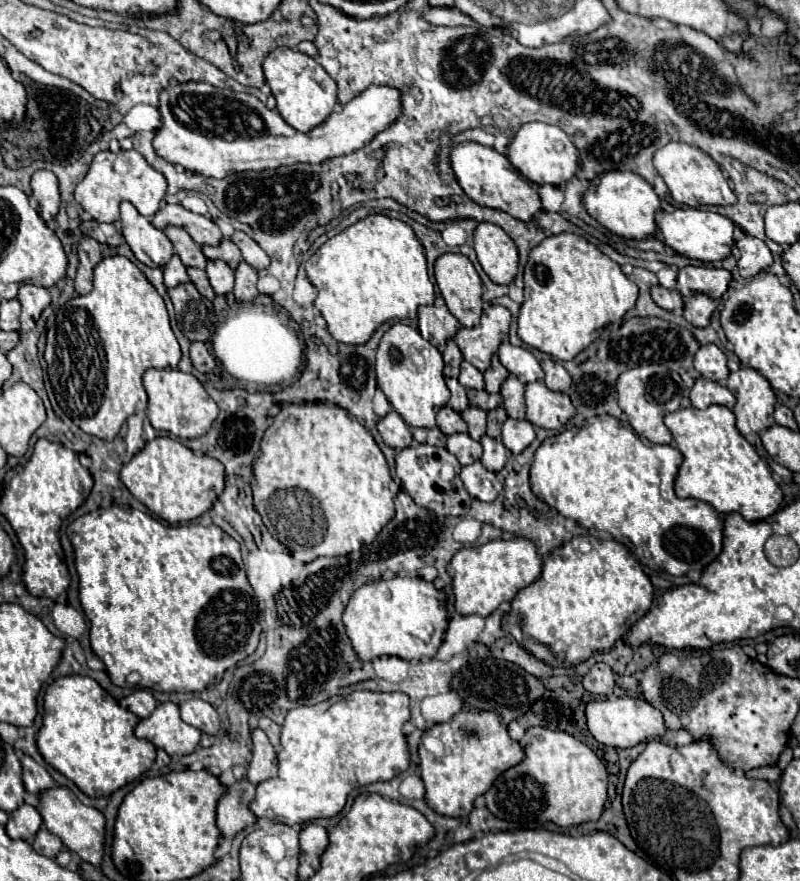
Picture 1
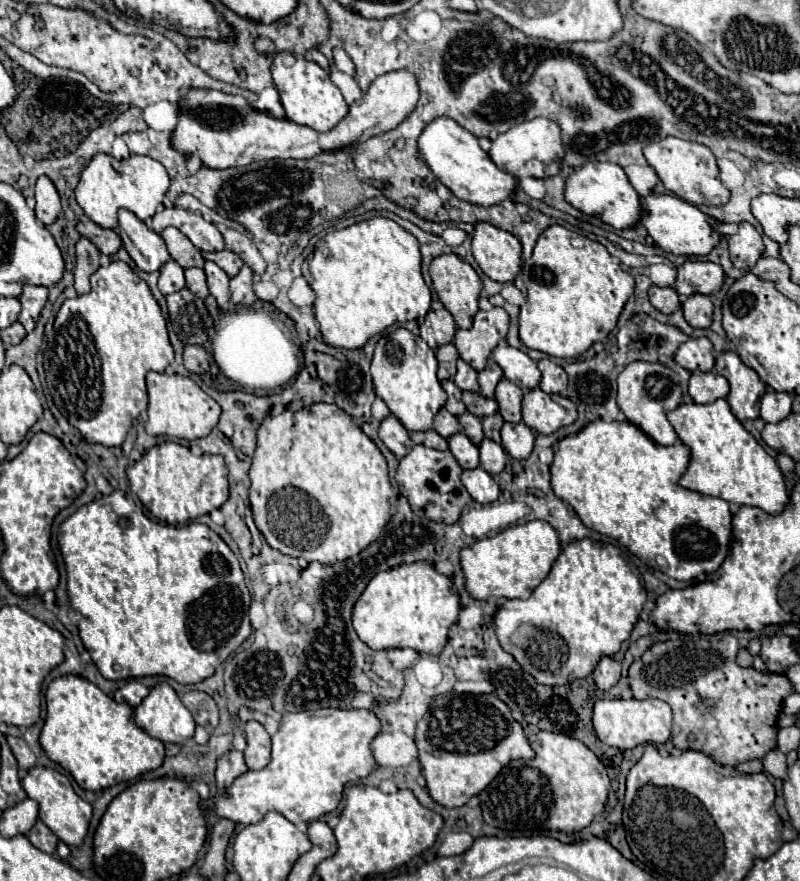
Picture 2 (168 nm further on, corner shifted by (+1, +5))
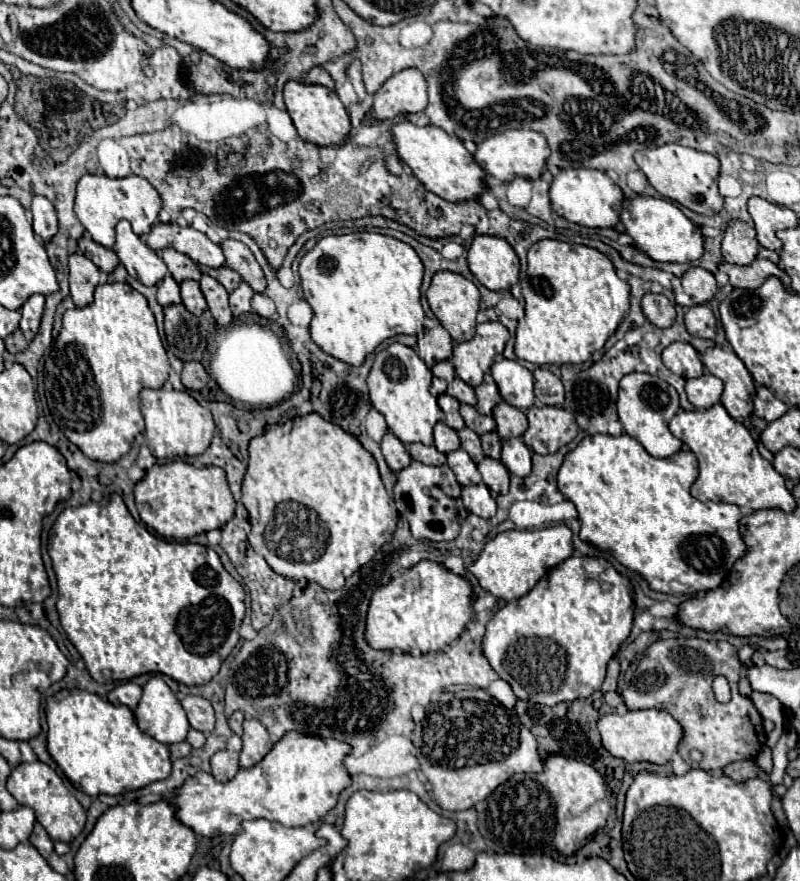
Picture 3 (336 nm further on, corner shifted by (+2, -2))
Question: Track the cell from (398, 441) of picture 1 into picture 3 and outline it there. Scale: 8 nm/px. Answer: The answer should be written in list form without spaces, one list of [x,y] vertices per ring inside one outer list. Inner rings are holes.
[[[391,431],[385,433],[385,437],[381,441],[381,451],[383,451],[383,457],[385,457],[389,469],[395,473],[409,467],[409,463],[411,463],[411,455],[409,455],[407,447]]]

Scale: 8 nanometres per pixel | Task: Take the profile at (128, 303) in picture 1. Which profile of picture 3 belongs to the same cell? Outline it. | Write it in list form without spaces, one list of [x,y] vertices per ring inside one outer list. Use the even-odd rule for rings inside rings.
[[[105,283],[95,287],[95,299],[91,305],[65,311],[61,333],[45,361],[45,397],[53,421],[65,437],[83,451],[85,457],[101,463],[113,463],[131,449],[135,435],[145,429],[143,415],[139,411],[141,389],[161,389],[169,371],[171,365],[147,299],[127,283]]]

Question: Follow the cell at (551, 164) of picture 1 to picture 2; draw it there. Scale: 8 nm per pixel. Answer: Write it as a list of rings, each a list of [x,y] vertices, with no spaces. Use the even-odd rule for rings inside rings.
[[[534,118],[512,126],[508,132],[492,140],[492,148],[490,148],[490,158],[494,160],[494,164],[516,178],[556,176],[560,172],[562,156],[564,156],[564,144],[562,144],[560,126],[554,120],[546,120],[546,118]]]

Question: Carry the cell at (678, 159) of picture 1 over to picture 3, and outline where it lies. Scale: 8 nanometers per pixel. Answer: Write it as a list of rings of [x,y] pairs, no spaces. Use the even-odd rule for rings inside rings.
[[[665,143],[657,149],[637,151],[633,159],[659,195],[701,215],[715,215],[721,211],[723,197],[719,195],[719,189],[717,189],[717,177],[719,177],[721,165],[715,155],[695,151],[677,143]]]

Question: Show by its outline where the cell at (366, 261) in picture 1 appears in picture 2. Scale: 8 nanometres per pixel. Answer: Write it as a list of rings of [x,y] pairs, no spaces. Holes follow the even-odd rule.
[[[370,218],[358,224],[352,224],[344,230],[326,234],[316,246],[310,260],[312,290],[316,292],[314,314],[320,326],[324,340],[336,348],[362,348],[368,338],[382,332],[384,328],[422,318],[430,310],[430,288],[426,286],[420,270],[422,256],[418,252],[418,240],[410,236],[400,224],[390,218]]]

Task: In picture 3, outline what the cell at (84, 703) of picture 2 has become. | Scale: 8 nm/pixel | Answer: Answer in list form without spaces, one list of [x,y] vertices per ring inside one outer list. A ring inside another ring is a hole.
[[[63,689],[55,693],[53,697],[47,699],[47,725],[49,725],[49,735],[47,735],[47,749],[51,757],[57,761],[65,777],[83,793],[97,797],[101,793],[105,795],[121,795],[125,791],[137,791],[141,787],[147,787],[153,781],[167,779],[171,775],[171,757],[169,757],[169,747],[155,741],[153,737],[145,735],[133,717],[133,711],[129,707],[113,705],[105,699],[101,699],[95,693],[81,691],[81,689]]]

